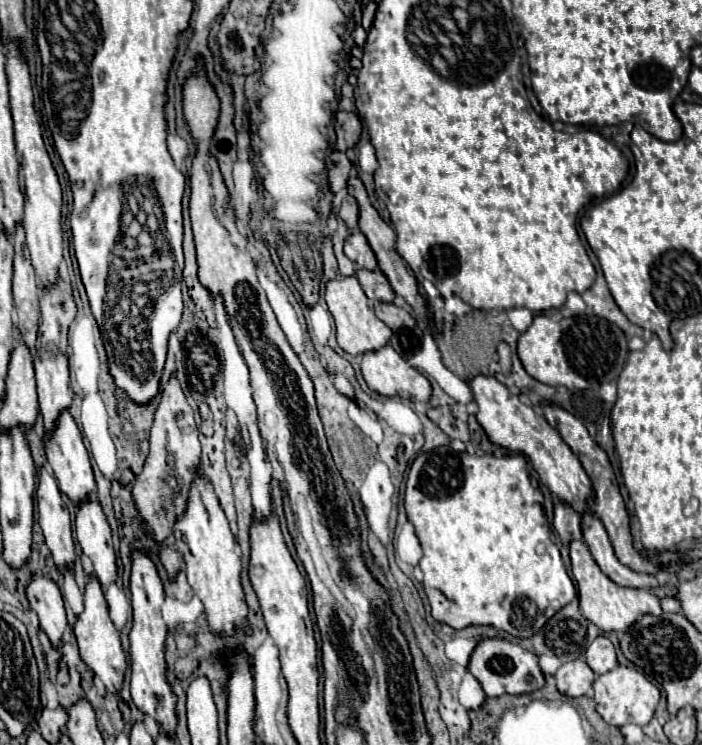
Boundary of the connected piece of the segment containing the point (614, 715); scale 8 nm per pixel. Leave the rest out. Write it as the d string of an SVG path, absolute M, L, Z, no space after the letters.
M618 665L612 671L600 675L594 681L594 699L598 703L596 711L602 715L602 719L610 725L622 727L626 723L636 723L636 725L646 725L656 711L656 705L660 701L660 691L656 685L652 685L642 673L636 669Z

